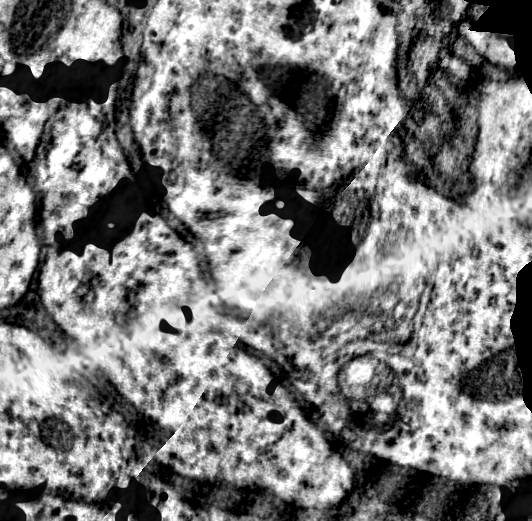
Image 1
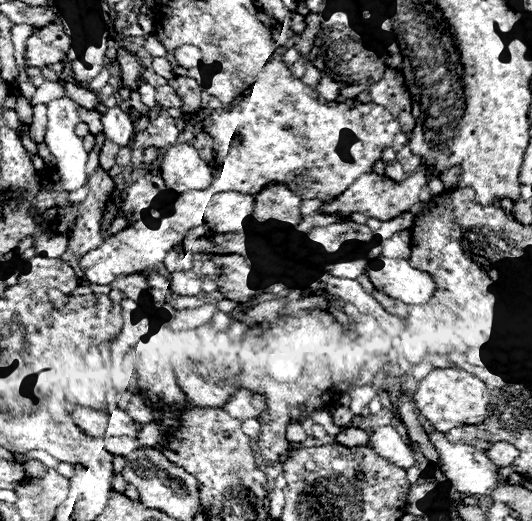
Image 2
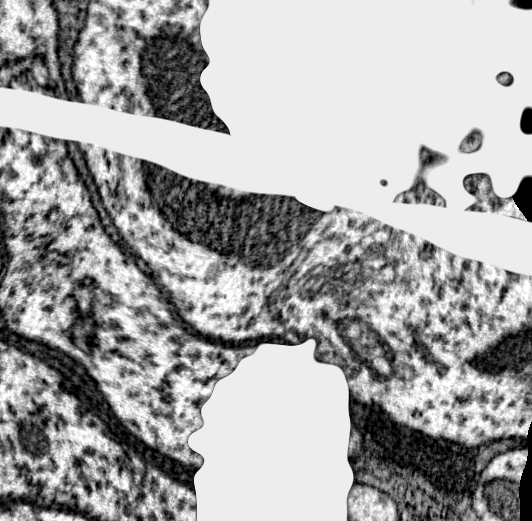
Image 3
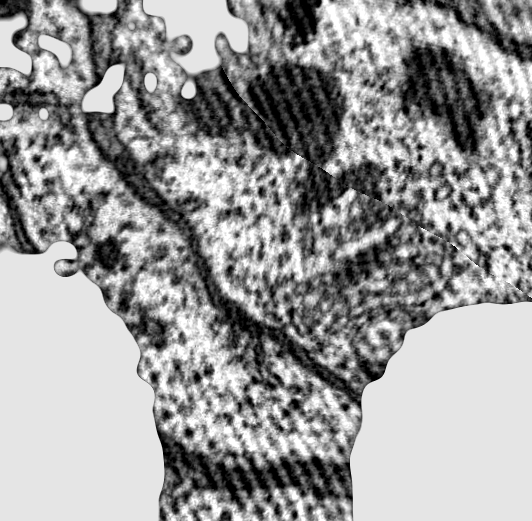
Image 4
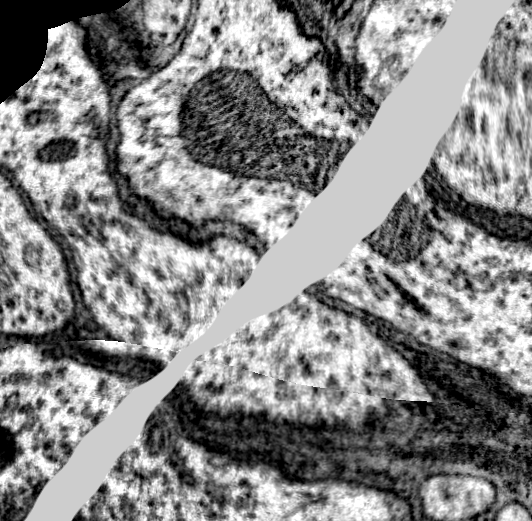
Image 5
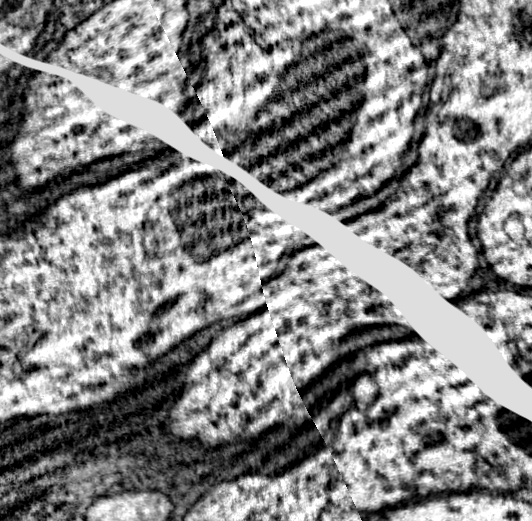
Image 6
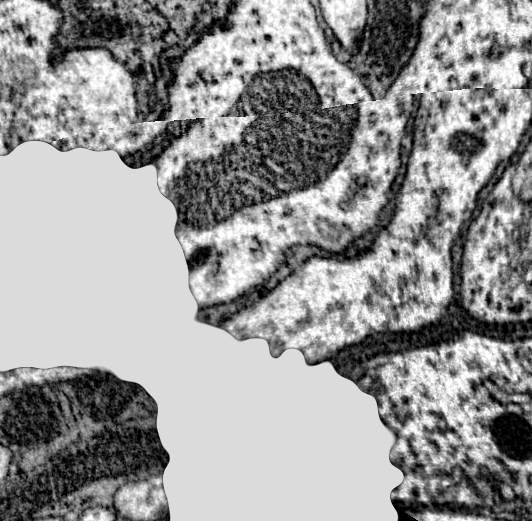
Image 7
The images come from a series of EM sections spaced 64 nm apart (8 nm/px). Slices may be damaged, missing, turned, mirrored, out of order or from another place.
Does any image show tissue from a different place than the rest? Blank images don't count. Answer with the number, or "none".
2

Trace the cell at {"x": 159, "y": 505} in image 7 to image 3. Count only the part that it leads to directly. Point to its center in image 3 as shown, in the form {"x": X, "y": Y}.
{"x": 377, "y": 517}

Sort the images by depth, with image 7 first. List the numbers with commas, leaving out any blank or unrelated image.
7, 5, 6, 3, 1, 4

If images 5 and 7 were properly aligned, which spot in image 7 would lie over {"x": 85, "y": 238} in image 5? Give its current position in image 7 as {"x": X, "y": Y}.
{"x": 429, "y": 239}

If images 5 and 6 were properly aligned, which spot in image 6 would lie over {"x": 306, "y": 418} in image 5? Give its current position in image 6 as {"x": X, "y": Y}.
{"x": 245, "y": 414}

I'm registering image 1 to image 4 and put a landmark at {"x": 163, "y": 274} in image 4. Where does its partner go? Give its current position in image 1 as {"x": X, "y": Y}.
{"x": 159, "y": 270}

